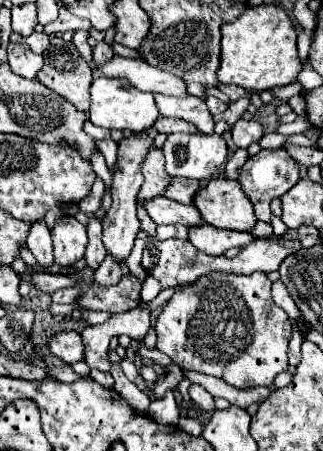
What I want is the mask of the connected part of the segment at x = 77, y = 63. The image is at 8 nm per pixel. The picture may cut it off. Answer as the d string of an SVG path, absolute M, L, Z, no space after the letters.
M54 38L44 54L44 66L36 78L78 110L88 112L90 106L90 84L92 68L78 56L72 44L66 44L62 38Z

